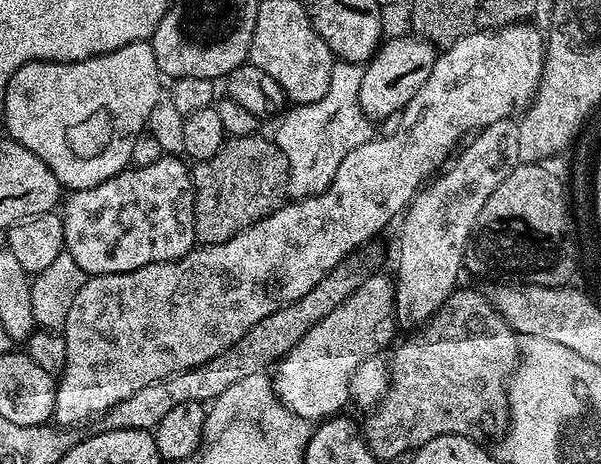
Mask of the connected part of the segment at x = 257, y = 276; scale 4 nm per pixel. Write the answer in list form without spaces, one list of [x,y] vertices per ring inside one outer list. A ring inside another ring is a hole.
[[[521,24],[519,26],[507,26],[501,30],[477,29],[475,32],[466,35],[462,40],[455,42],[454,45],[447,47],[443,52],[437,53],[434,72],[430,72],[426,84],[422,84],[422,88],[418,88],[418,92],[414,92],[414,100],[410,100],[410,104],[406,104],[404,109],[400,111],[398,128],[394,136],[386,136],[385,138],[376,136],[373,137],[371,142],[358,144],[358,148],[351,150],[343,158],[342,164],[338,164],[338,172],[334,172],[334,180],[321,194],[289,201],[281,206],[279,210],[275,210],[270,216],[266,216],[262,220],[258,220],[250,228],[246,228],[238,236],[234,236],[222,244],[201,245],[199,248],[193,248],[189,254],[182,256],[176,262],[151,262],[142,268],[134,268],[130,272],[88,276],[84,285],[78,289],[78,294],[74,297],[74,302],[70,307],[70,312],[66,315],[66,322],[62,329],[66,340],[66,364],[64,365],[64,371],[58,375],[56,384],[55,425],[61,428],[77,428],[76,426],[90,421],[91,418],[92,421],[99,419],[100,415],[105,414],[110,408],[114,408],[114,404],[122,404],[122,400],[126,400],[128,396],[134,396],[134,392],[141,391],[148,384],[154,384],[163,378],[170,378],[195,366],[206,364],[206,360],[226,352],[226,348],[230,348],[230,344],[242,340],[242,336],[246,336],[246,332],[250,332],[250,328],[254,328],[254,324],[258,324],[258,320],[266,320],[266,316],[270,316],[270,312],[278,312],[278,308],[306,296],[306,292],[310,292],[314,288],[314,284],[318,284],[318,280],[326,277],[336,265],[345,261],[349,254],[353,254],[361,246],[371,243],[375,239],[372,237],[379,230],[386,229],[392,221],[395,223],[407,211],[412,204],[412,199],[420,193],[425,183],[445,165],[444,160],[447,154],[450,153],[449,155],[451,155],[461,145],[460,137],[463,134],[469,133],[468,135],[471,135],[473,132],[479,132],[498,120],[503,118],[511,119],[515,110],[517,112],[523,111],[529,105],[529,95],[527,98],[524,94],[504,94],[504,74],[516,74],[516,78],[520,82],[539,83],[544,72],[546,38],[541,31],[539,34],[534,27],[535,25],[532,24]]]

